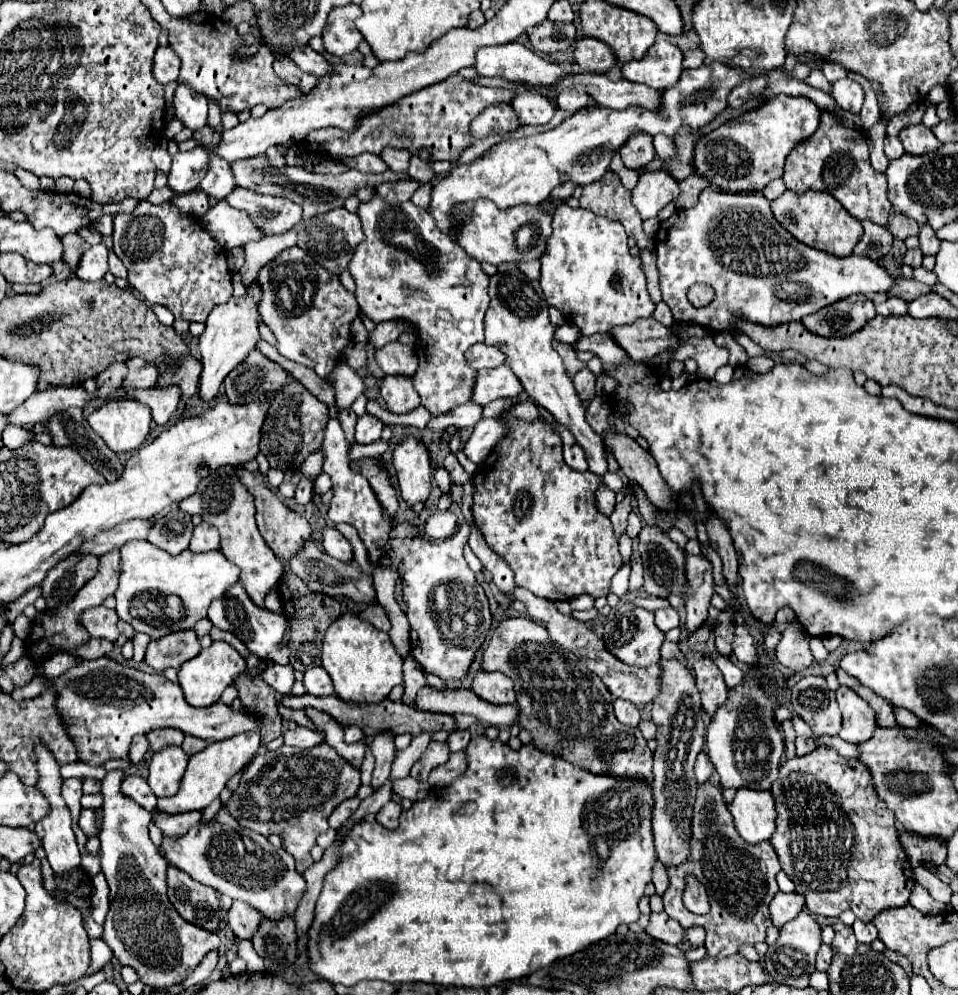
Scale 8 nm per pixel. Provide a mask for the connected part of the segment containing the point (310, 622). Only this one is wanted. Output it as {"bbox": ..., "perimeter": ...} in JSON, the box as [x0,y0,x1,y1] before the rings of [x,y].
{"bbox":[279,575,341,671],"perimeter":[[[291,575],[289,579],[281,577],[279,581],[279,591],[281,591],[281,601],[285,607],[285,617],[291,623],[291,667],[297,671],[307,671],[309,667],[321,665],[321,643],[327,627],[341,615],[341,607],[333,597],[327,597],[323,593],[309,593],[305,583]]]}

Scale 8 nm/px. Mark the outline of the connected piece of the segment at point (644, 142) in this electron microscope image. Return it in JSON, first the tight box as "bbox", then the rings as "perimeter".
{"bbox":[619,133,655,171],"perimeter":[[[635,133],[631,135],[631,139],[625,141],[625,147],[621,147],[619,153],[627,169],[639,171],[655,157],[653,137],[647,133]]]}

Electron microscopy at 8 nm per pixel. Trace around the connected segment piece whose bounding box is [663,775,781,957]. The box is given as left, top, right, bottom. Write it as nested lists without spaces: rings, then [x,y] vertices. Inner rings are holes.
[[[713,775],[713,779],[705,783],[705,787],[699,787],[693,813],[691,859],[689,863],[683,863],[681,867],[671,867],[667,871],[671,885],[663,897],[665,913],[677,919],[683,929],[691,925],[701,925],[707,931],[707,955],[727,957],[737,953],[741,945],[755,945],[759,941],[765,941],[765,929],[771,925],[767,907],[773,895],[779,891],[775,875],[781,871],[781,867],[777,863],[777,853],[773,851],[769,841],[753,847],[737,835],[733,821],[729,819],[727,803],[721,795],[717,775]],[[687,873],[693,873],[697,881],[701,881],[707,889],[711,903],[711,911],[707,915],[695,915],[687,911],[681,901]]]

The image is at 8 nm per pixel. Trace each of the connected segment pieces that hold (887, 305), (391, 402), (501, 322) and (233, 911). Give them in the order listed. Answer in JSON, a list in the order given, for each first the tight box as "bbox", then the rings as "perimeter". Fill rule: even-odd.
[{"bbox":[877,297,907,317],"perimeter":[[[891,297],[891,299],[887,299],[877,305],[877,313],[885,315],[885,317],[887,315],[905,315],[907,313],[907,301]]]},{"bbox":[381,377,419,413],"perimeter":[[[385,377],[381,385],[381,397],[391,413],[411,413],[419,407],[419,395],[413,389],[409,377]]]},{"bbox":[485,273,607,477],"perimeter":[[[497,273],[489,283],[491,305],[485,315],[485,345],[499,347],[507,355],[507,365],[517,375],[523,385],[523,391],[539,405],[543,405],[561,425],[565,425],[585,449],[585,457],[589,463],[589,471],[603,477],[607,473],[605,449],[601,443],[601,435],[597,435],[585,421],[585,409],[573,391],[573,383],[565,373],[563,361],[557,351],[551,347],[555,327],[549,321],[547,303],[539,281],[531,281],[527,275],[513,273]]]},{"bbox":[227,901,263,939],"perimeter":[[[233,901],[229,913],[227,913],[227,921],[231,931],[241,937],[241,939],[251,939],[255,935],[255,931],[261,925],[263,915],[259,911],[253,911],[253,907],[249,907],[247,903],[237,903]]]}]

